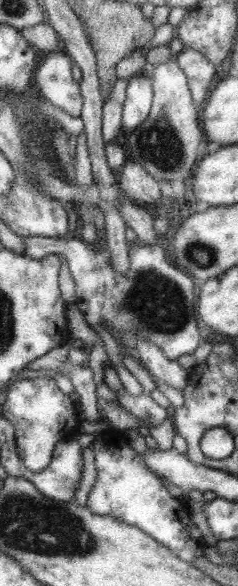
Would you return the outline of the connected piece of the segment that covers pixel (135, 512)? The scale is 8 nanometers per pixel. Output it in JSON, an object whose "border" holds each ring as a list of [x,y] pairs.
{"border":[[[114,431],[95,434],[92,442],[95,455],[95,467],[97,467],[97,480],[89,492],[87,508],[98,515],[115,517],[131,526],[140,528],[143,532],[152,536],[159,544],[166,546],[181,560],[193,563],[197,557],[206,556],[207,547],[199,528],[191,520],[188,512],[189,507],[184,500],[171,495],[171,492],[161,483],[158,475],[147,468],[143,455],[133,450],[129,443],[126,432],[116,433]]]}

